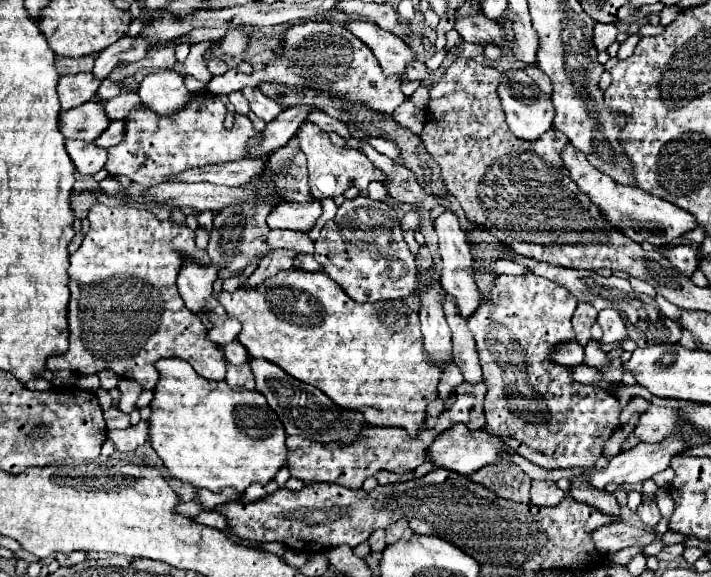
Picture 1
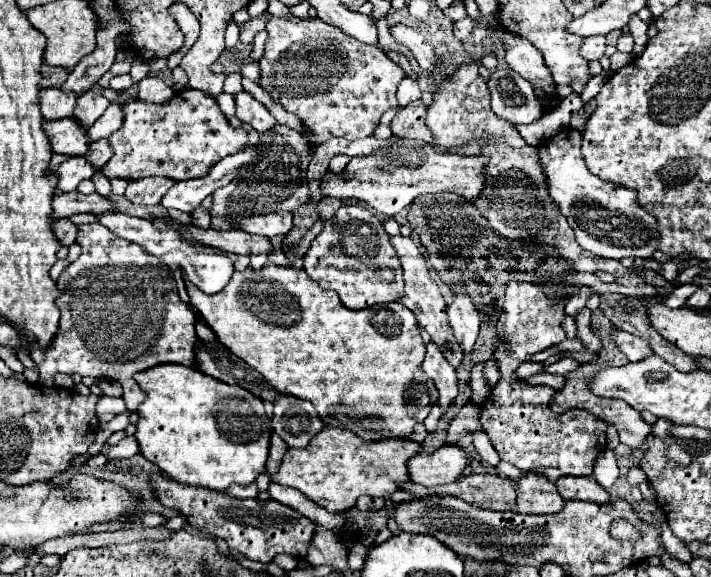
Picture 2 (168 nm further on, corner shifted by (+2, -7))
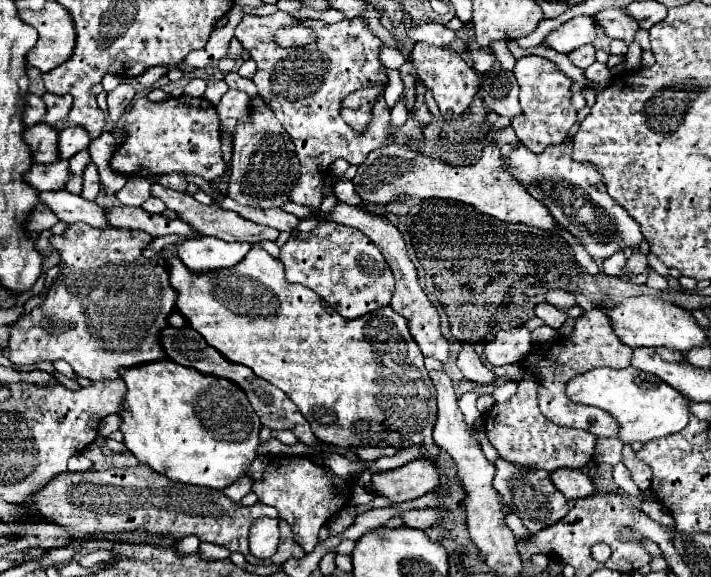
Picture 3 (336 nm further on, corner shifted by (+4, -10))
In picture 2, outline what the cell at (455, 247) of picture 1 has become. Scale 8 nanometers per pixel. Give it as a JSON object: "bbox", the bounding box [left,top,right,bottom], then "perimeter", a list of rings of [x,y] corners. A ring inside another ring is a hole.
{"bbox":[448,283,480,355],"perimeter":[[[456,283],[454,285],[454,301],[448,307],[448,317],[450,325],[454,329],[454,337],[458,345],[462,345],[462,353],[468,355],[474,351],[474,341],[478,337],[478,327],[480,327],[480,317],[476,307],[472,305],[472,299],[466,295],[466,285]]]}

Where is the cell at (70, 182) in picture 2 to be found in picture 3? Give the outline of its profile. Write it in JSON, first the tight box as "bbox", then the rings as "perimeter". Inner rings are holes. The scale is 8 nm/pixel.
{"bbox":[24,160,72,192],"perimeter":[[[58,160],[54,164],[32,164],[28,176],[24,176],[38,192],[44,190],[64,190],[66,182],[72,178],[68,160]]]}

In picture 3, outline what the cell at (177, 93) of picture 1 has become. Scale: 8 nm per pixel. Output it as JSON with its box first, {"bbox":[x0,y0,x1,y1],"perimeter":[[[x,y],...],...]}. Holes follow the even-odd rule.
{"bbox":[138,68,168,90],"perimeter":[[[150,68],[148,72],[144,72],[144,74],[138,76],[138,82],[140,82],[146,90],[152,90],[152,88],[156,86],[156,82],[158,82],[166,72],[168,72],[168,68]]]}

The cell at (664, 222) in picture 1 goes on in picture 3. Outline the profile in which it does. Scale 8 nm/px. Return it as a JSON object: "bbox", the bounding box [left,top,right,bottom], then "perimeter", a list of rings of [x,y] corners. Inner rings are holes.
{"bbox":[502,138,626,260],"perimeter":[[[566,138],[558,146],[548,146],[542,154],[534,154],[526,146],[520,146],[510,152],[508,164],[512,168],[508,168],[506,162],[502,164],[522,186],[526,186],[530,196],[540,200],[552,212],[562,228],[582,242],[594,260],[606,260],[616,252],[626,250],[626,212],[608,196],[602,176],[592,164],[572,160],[572,138]]]}

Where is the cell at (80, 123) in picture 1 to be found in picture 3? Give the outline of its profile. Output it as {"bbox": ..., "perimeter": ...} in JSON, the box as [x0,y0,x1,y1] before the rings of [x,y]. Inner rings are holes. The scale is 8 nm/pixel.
{"bbox":[24,124,60,164],"perimeter":[[[36,124],[24,130],[24,140],[32,148],[32,158],[38,164],[52,164],[60,160],[58,130],[50,124]]]}

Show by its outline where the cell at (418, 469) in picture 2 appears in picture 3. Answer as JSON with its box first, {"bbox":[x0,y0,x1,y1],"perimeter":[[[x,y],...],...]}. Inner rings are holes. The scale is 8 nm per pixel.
{"bbox":[372,458,440,502],"perimeter":[[[416,458],[406,466],[374,474],[372,488],[392,502],[406,502],[434,492],[440,486],[440,472],[430,458]]]}

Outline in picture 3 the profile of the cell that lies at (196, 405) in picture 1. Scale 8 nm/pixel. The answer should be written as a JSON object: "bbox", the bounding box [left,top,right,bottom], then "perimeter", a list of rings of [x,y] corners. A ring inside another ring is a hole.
{"bbox":[120,360,262,490],"perimeter":[[[172,360],[128,368],[122,372],[122,380],[126,382],[128,392],[120,412],[120,430],[124,434],[124,446],[138,458],[138,462],[148,464],[152,470],[174,482],[208,486],[214,490],[224,490],[248,472],[260,446],[262,424],[238,384],[184,368]]]}

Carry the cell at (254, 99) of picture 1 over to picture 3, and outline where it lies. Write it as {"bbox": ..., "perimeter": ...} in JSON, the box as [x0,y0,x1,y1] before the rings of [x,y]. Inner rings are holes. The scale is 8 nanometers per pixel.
{"bbox":[216,90,252,122],"perimeter":[[[228,90],[222,96],[220,104],[216,106],[216,112],[220,118],[234,118],[238,122],[244,122],[252,114],[252,102],[248,94],[238,92],[238,90]]]}

